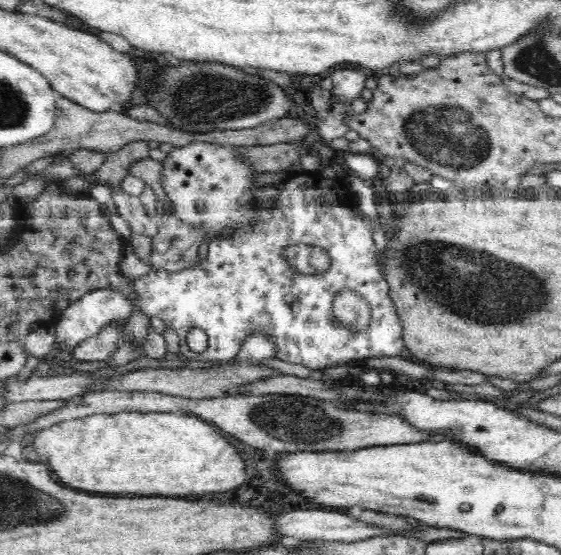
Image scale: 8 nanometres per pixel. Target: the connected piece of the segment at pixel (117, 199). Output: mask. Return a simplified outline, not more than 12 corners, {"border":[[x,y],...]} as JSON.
{"border":[[111,189],[131,231],[151,238],[159,219],[147,215],[139,196]]}

